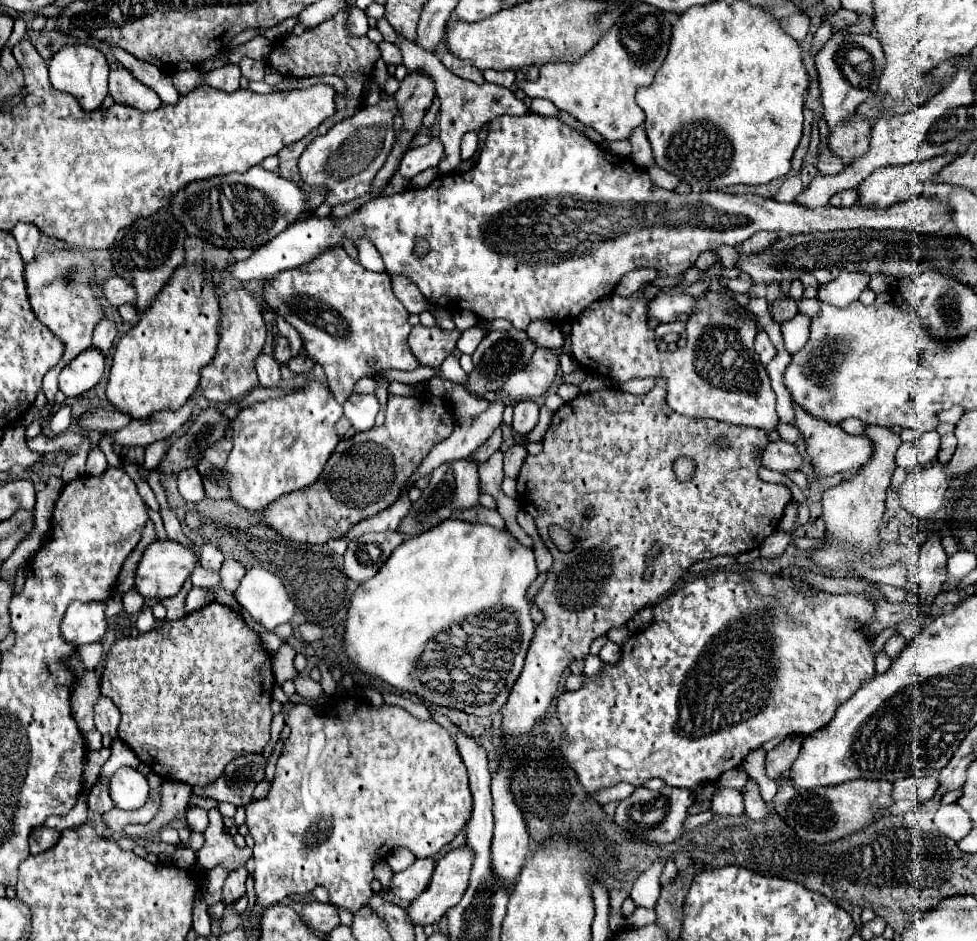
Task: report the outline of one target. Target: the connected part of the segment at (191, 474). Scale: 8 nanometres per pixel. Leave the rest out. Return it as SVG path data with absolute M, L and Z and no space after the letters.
M189 467L189 469L183 469L179 473L179 493L185 501L201 501L205 497L205 491L203 491L203 483L201 483L201 475L195 467Z

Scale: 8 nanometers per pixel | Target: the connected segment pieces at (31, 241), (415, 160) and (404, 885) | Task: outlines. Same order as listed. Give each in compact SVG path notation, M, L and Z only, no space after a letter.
M17 223L15 229L11 231L11 235L15 237L17 245L19 245L19 255L25 263L29 263L35 257L35 251L39 247L39 229L27 225L27 223Z
M433 137L431 143L411 147L405 151L399 165L399 173L407 179L413 179L417 173L425 171L427 167L437 167L441 157L443 157L443 145L439 143L437 137Z
M435 857L415 859L415 863L409 865L405 871L393 875L389 891L405 901L413 901L429 887L433 869L435 869Z

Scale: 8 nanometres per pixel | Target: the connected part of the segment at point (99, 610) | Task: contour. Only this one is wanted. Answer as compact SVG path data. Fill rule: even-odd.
M99 601L71 603L61 623L63 637L75 643L77 647L99 641L105 635L105 631L107 631L105 603L99 603Z

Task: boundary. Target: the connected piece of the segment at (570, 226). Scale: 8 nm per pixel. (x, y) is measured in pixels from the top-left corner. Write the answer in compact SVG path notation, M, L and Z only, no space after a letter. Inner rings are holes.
M525 113L521 117L511 117L511 115L501 115L495 117L489 123L489 135L487 141L481 149L481 157L479 163L467 171L467 173L447 173L447 175L437 175L427 187L423 189L407 189L403 193L395 193L395 195L381 195L365 205L361 205L359 209L355 209L351 215L341 217L341 219L331 219L331 217L317 217L315 213L293 223L291 227L287 227L287 231L283 231L281 235L277 235L275 239L271 239L269 243L257 247L253 251L253 255L249 259L243 261L235 261L229 265L231 277L237 281L251 281L251 279L271 279L273 275L287 271L287 269L295 269L301 265L311 263L313 259L317 259L319 255L331 251L333 247L343 247L345 237L349 241L357 241L361 237L369 239L375 249L379 251L387 273L389 275L405 275L411 279L411 283L415 283L419 287L419 291L425 295L425 299L433 305L445 307L449 311L459 311L459 309L467 309L471 313L475 313L479 319L483 321L493 321L493 319L507 319L511 321L511 325L515 329L527 329L527 325L533 319L549 319L549 321L571 321L575 317L581 315L583 309L589 307L589 303L595 303L599 299L603 299L605 295L611 295L615 285L621 281L623 275L627 275L633 269L639 267L653 267L659 271L659 277L671 277L671 275L681 275L687 267L691 267L695 263L695 259L699 257L699 253L703 251L715 251L719 245L737 245L743 243L747 237L751 237L757 231L773 231L773 233L781 233L781 235L797 235L797 233L817 233L817 231L839 231L839 229L913 229L913 231L921 231L921 233L939 233L943 229L943 217L951 217L951 205L945 201L937 201L937 199L929 199L929 197L913 197L913 199L905 199L901 203L895 203L891 207L885 209L875 209L875 207L861 207L861 205L853 205L853 207L821 207L821 209L805 209L799 207L797 203L777 203L773 199L763 199L759 195L727 195L721 191L703 191L703 193L687 193L687 195L679 195L675 191L667 191L661 187L655 187L649 179L647 169L637 167L631 163L631 159L627 157L617 157L611 155L609 151L601 149L599 145L595 145L591 139L587 139L583 133L579 133L577 129L561 123L555 117L543 117L537 113ZM417 239L425 239L429 245L427 255L417 257L415 255L415 243Z

